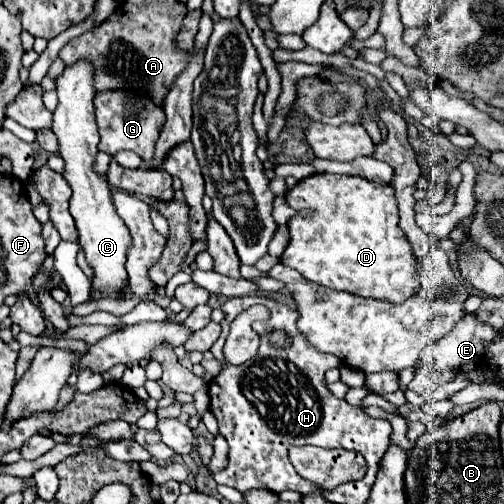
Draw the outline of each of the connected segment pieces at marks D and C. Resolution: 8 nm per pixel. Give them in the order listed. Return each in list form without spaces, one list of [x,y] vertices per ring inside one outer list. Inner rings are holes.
[[[312,174],[300,180],[290,192],[286,192],[286,202],[296,214],[288,220],[290,244],[282,254],[282,264],[298,270],[304,278],[364,298],[380,298],[390,302],[404,302],[420,288],[418,260],[412,254],[410,242],[398,226],[398,204],[392,184],[378,184],[362,176],[344,174]],[[302,208],[314,210],[314,218],[302,218],[298,212]]]
[[[80,60],[78,64],[66,68],[62,76],[56,80],[56,92],[58,92],[58,108],[54,112],[52,130],[58,138],[58,154],[66,162],[64,178],[72,188],[70,198],[70,214],[76,220],[78,228],[78,244],[84,250],[88,266],[94,270],[92,276],[92,288],[98,288],[104,298],[122,298],[122,288],[128,288],[128,272],[126,272],[126,260],[128,260],[128,248],[130,248],[130,234],[124,226],[124,220],[118,216],[114,202],[112,202],[112,190],[106,180],[106,176],[98,174],[94,170],[96,154],[98,154],[98,128],[94,118],[94,86],[92,86],[92,64],[86,60]]]

